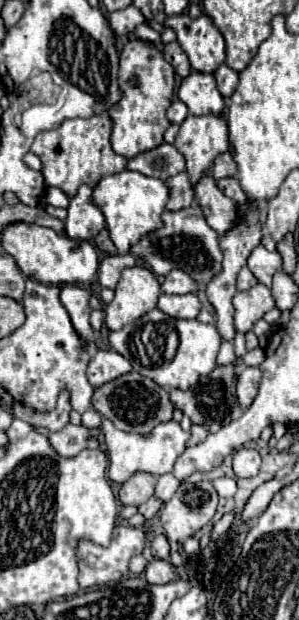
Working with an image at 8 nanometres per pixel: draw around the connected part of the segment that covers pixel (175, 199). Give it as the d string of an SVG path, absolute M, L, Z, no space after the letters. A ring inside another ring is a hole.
M182 171L182 173L174 175L174 177L168 177L166 185L170 189L170 201L166 205L170 211L180 211L180 209L184 209L184 207L188 207L192 203L194 189L190 185L190 179L188 179L186 171Z

